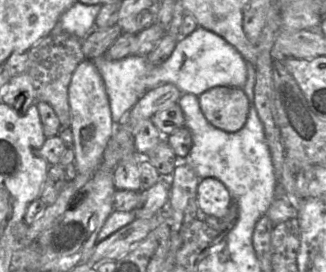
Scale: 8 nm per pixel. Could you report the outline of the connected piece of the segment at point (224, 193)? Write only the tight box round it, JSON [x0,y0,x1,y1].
[197,177,232,218]

